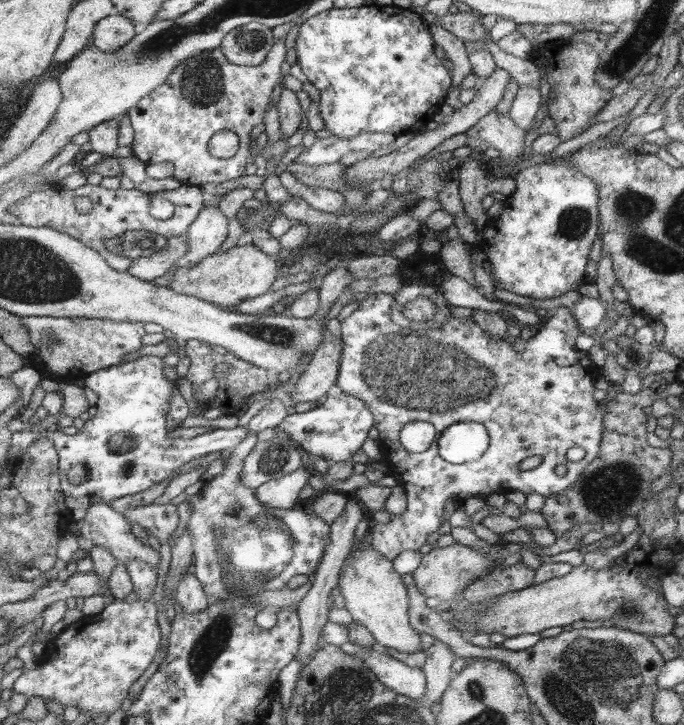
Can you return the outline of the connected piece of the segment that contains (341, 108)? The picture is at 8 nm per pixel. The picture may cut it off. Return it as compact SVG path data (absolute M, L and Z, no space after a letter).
M363 5L359 8L346 8L332 10L324 10L308 18L302 23L298 36L296 38L296 55L298 55L297 64L302 68L302 72L308 77L308 82L312 83L318 92L320 92L320 103L318 112L322 118L326 130L329 130L333 136L338 139L352 139L365 133L392 133L395 136L408 133L424 133L429 126L433 125L433 118L438 114L440 106L444 104L444 98L450 90L452 78L450 72L442 66L442 62L438 60L438 56L434 54L434 44L432 36L430 36L430 26L428 21L422 18L418 12L412 12L410 9L398 8L394 6L390 12L390 6L369 6Z

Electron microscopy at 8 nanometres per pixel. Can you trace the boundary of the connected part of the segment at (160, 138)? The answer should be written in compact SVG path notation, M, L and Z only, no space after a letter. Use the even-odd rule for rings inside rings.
M275 40L274 48L269 53L269 58L265 63L256 67L244 67L233 64L225 57L220 49L205 51L199 53L178 66L177 71L173 73L165 84L145 96L134 107L130 108L128 118L133 129L136 130L136 141L133 144L133 156L138 157L145 164L158 164L158 162L172 162L175 171L173 176L182 184L194 186L205 182L226 182L234 180L246 170L248 162L248 150L250 148L250 130L262 122L266 104L270 100L270 94L274 90L274 84L280 82L280 76L284 70L280 70L280 64L286 58L287 48L285 40ZM228 130L236 133L240 139L240 146L236 155L232 158L221 159L210 155L208 144L214 134Z

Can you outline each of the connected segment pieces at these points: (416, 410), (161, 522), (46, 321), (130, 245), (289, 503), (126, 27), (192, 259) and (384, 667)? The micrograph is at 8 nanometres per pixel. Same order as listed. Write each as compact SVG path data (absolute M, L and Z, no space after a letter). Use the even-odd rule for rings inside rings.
M370 293L356 299L354 311L341 322L343 345L336 382L338 391L357 396L372 409L376 420L373 426L379 432L378 441L383 448L383 461L388 470L400 474L404 484L406 511L390 516L388 524L371 522L367 534L372 548L386 560L394 560L398 554L408 550L419 551L435 538L449 503L465 501L470 496L486 498L506 491L552 497L573 487L584 474L588 463L592 463L601 450L604 423L603 412L592 398L594 382L600 378L600 365L594 366L586 351L576 350L576 336L580 334L580 328L568 307L558 307L550 316L545 316L543 323L534 329L534 335L528 340L517 337L510 342L508 336L504 339L490 336L471 317L450 318L442 327L412 332L399 327L391 319L394 301L394 296L384 293ZM414 421L429 422L439 433L459 422L479 422L490 435L489 447L477 461L466 464L446 462L439 455L436 441L426 452L408 452L401 445L399 434L405 424ZM574 446L584 448L586 458L568 460L566 452ZM528 456L542 456L542 462L532 470L522 470L520 462ZM560 464L564 464L568 470L564 476L554 472L554 468Z
M152 504L140 506L124 511L129 523L133 522L142 526L148 534L155 536L158 540L166 540L178 528L180 521L177 506L174 504Z
M32 316L20 317L20 322L28 330L28 338L35 346L33 354L28 356L30 366L40 370L42 378L52 378L59 384L72 384L91 372L120 364L125 354L142 347L142 337L147 333L145 324L138 321Z
M146 228L126 231L119 237L122 239L120 244L122 256L129 259L152 256L155 252L162 250L167 243L166 236L154 234Z
M304 467L286 474L284 477L270 480L256 489L262 505L268 509L288 510L300 504L302 490L308 485L310 473Z
M116 14L107 17L94 28L92 47L100 49L104 53L116 51L137 36L134 27L133 21L126 16Z
M204 204L185 235L189 238L189 247L179 262L180 266L199 263L208 255L217 253L228 236L228 218L219 207Z
M373 649L358 657L382 684L394 689L396 693L410 696L414 700L424 701L428 687L425 672L420 667L410 667L394 659L391 655Z

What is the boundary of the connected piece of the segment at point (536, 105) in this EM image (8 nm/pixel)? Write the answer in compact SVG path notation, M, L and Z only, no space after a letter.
M522 86L516 91L508 116L522 130L530 131L533 128L533 120L541 108L542 96L538 87Z

